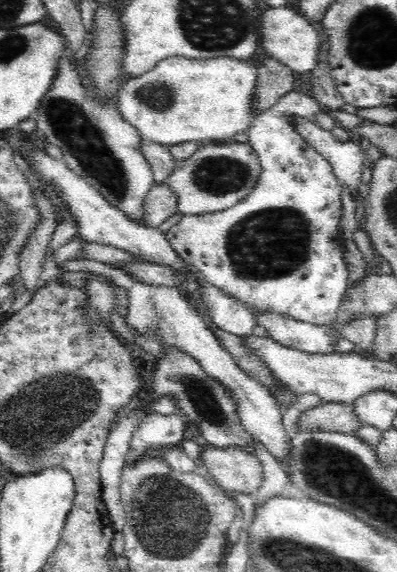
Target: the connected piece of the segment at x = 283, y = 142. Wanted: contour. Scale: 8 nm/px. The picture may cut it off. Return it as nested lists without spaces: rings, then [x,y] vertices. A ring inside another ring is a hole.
[[[304,88],[286,93],[275,106],[258,114],[246,133],[261,165],[261,173],[252,192],[226,210],[183,215],[165,236],[178,256],[194,270],[199,270],[206,282],[217,286],[224,294],[236,297],[251,310],[274,311],[302,322],[330,325],[349,286],[343,251],[345,239],[338,229],[342,220],[341,184],[326,158],[294,131],[296,118],[314,122],[313,115],[323,111]]]

